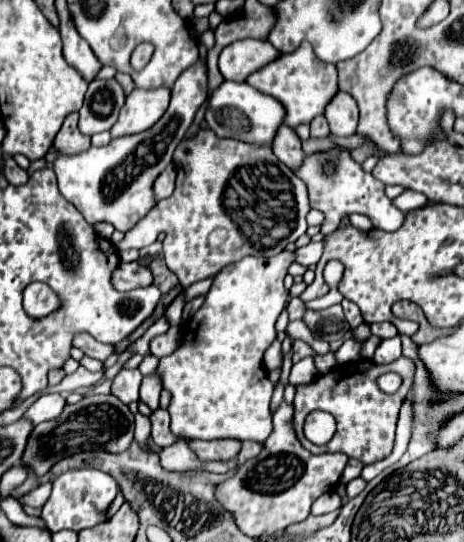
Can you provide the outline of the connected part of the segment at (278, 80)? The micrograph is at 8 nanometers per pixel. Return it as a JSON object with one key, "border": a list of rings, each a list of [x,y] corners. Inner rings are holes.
{"border":[[[301,44],[301,48],[297,48],[297,52],[281,54],[275,62],[271,62],[265,68],[251,74],[247,78],[247,84],[251,84],[253,88],[257,88],[263,94],[277,98],[287,110],[285,124],[291,128],[297,128],[301,124],[311,124],[311,120],[321,116],[325,112],[325,106],[329,104],[329,100],[333,100],[333,96],[339,92],[335,64],[321,62],[315,56],[313,48],[309,48],[309,44]],[[303,54],[305,54],[305,62],[303,62]]]}

